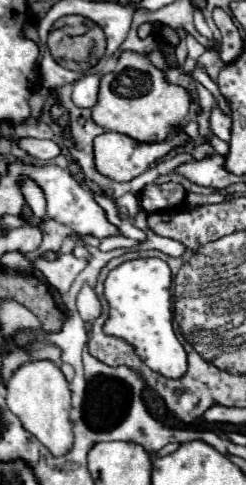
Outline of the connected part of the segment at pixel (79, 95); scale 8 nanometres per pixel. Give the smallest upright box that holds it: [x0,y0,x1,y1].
[72,75,100,107]

